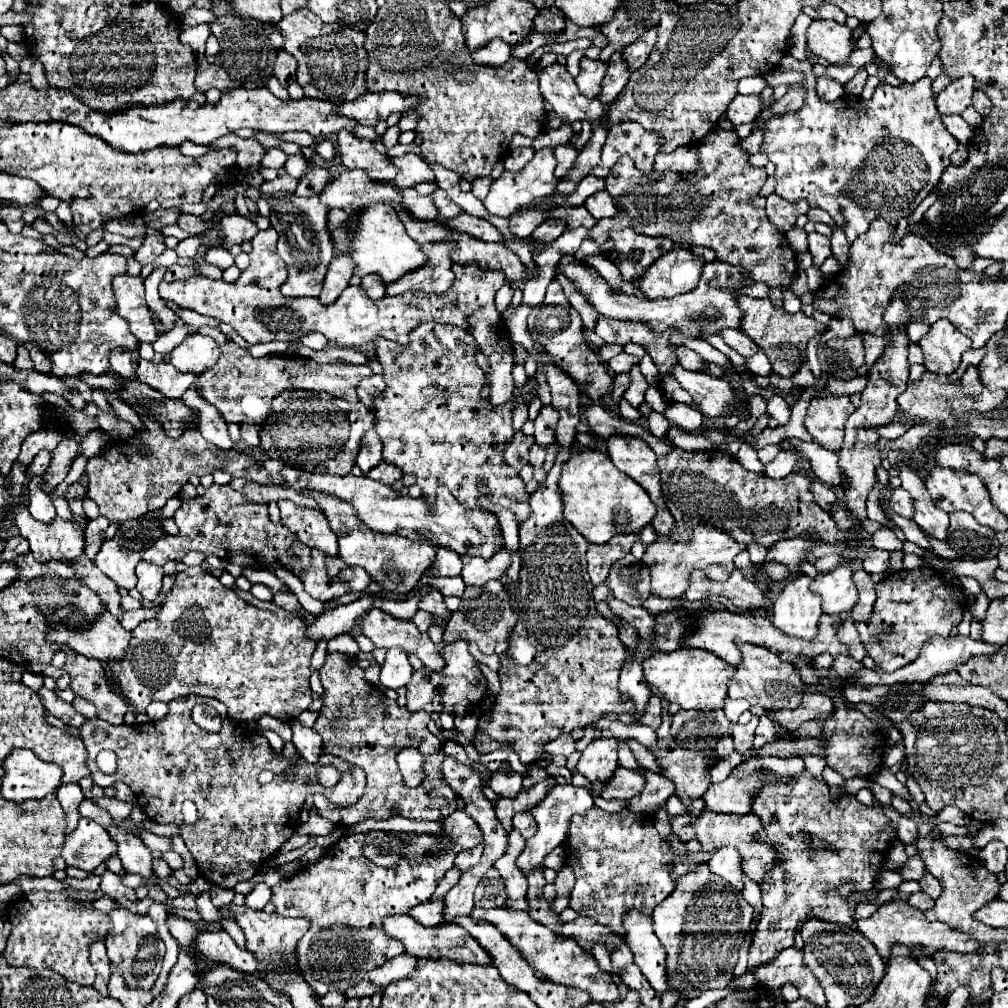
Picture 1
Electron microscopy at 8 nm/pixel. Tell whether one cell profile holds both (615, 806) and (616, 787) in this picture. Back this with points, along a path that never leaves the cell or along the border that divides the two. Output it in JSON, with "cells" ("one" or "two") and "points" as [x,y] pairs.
{"cells":"two","points":[[600,795],[601,798],[604,798],[605,800],[619,799],[628,801]]}

